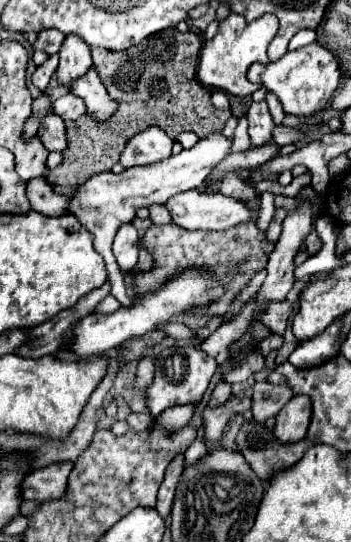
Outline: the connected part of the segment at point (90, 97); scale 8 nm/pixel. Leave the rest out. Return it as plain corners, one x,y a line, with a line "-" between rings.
93,67
87,71
87,75
81,75
81,79
71,83
71,93
85,99
87,113
91,117
95,117
97,121
109,119
115,111
115,101
107,95
107,91
101,85
101,79

